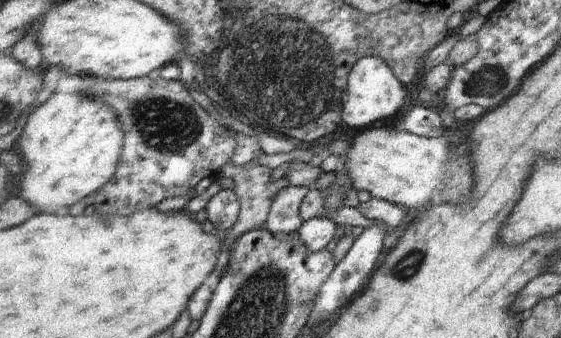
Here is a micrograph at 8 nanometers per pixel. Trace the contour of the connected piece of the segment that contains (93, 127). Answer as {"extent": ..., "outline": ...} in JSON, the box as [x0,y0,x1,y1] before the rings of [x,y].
{"extent":[17,92,125,214],"outline":[[[82,92],[54,93],[29,115],[17,142],[26,163],[17,191],[40,214],[55,207],[69,208],[106,186],[115,177],[121,163],[125,131],[117,112],[101,98],[86,96]]]}

